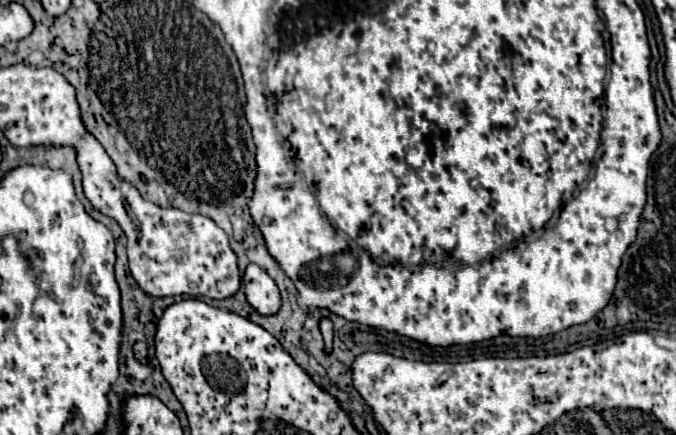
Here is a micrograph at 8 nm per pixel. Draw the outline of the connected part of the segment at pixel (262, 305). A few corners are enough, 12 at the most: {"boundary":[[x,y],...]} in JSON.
{"boundary":[[248,264],[248,304],[258,314],[278,312],[280,292],[266,270]]}

